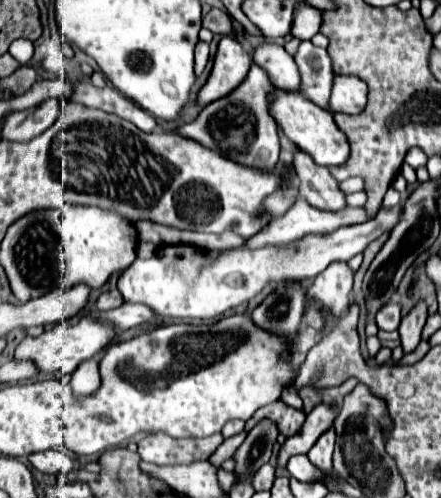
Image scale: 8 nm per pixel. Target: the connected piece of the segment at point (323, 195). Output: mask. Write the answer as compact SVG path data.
M297 149L293 167L299 177L299 195L307 199L307 203L323 211L339 211L345 207L345 193L339 191L339 183L325 167L317 165L309 153Z

